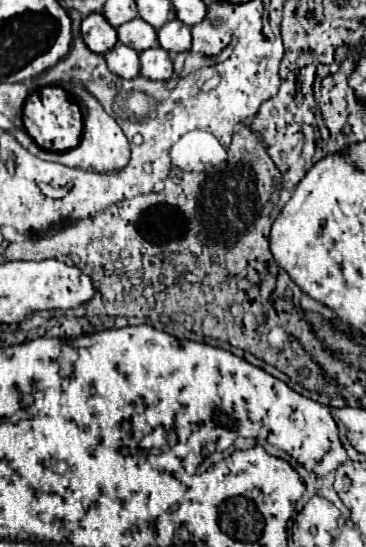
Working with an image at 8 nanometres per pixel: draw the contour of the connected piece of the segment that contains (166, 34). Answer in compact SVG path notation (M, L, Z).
M171 20L157 32L159 44L169 52L187 52L191 48L191 28L181 20Z

